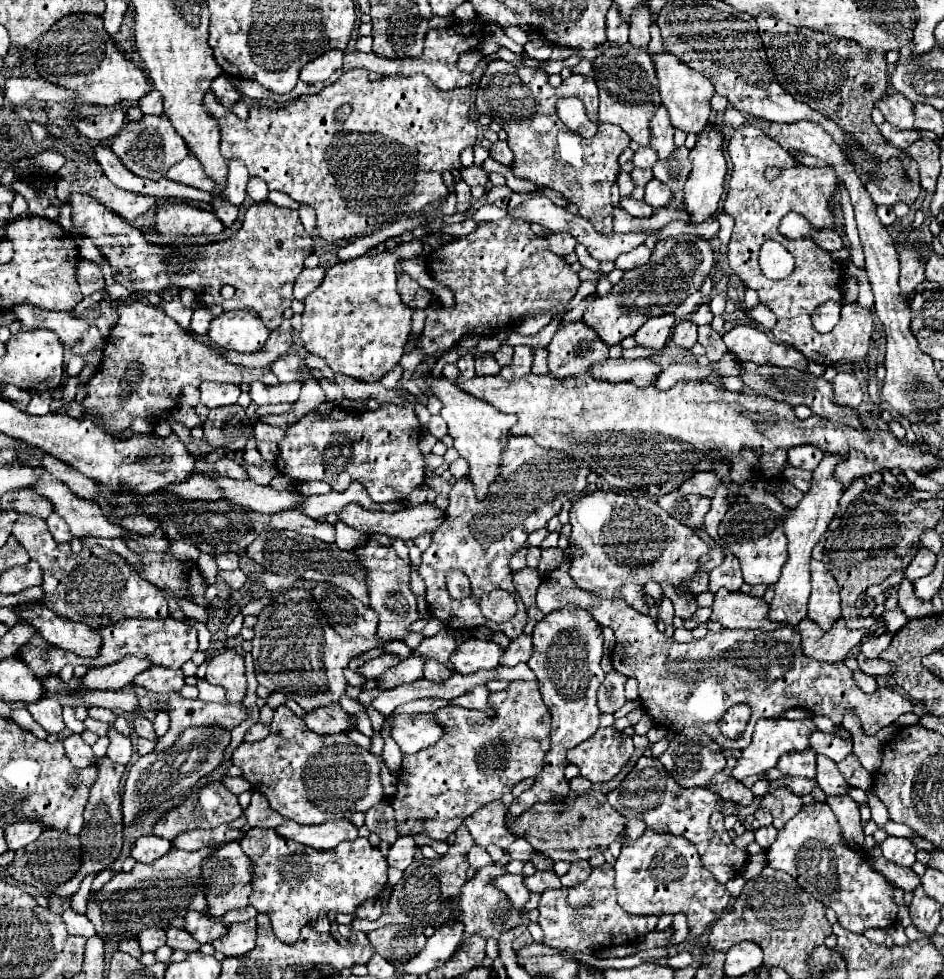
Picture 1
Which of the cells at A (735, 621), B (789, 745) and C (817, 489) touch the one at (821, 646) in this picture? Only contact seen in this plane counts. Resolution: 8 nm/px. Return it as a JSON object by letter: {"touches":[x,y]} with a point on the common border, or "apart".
{"A":"apart","B":"apart","C":{"touches":[800,622]}}

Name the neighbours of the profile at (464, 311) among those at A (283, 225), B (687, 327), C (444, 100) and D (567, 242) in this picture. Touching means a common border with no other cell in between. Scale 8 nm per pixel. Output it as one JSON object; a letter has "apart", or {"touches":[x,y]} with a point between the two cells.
{"A":"apart","B":"apart","C":"apart","D":{"touches":[551,251]}}

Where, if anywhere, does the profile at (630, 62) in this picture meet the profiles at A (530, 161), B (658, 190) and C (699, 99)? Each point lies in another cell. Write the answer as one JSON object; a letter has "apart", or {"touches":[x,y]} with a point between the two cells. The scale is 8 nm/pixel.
{"A":{"touches":[598,112]},"B":"apart","C":{"touches":[657,80]}}

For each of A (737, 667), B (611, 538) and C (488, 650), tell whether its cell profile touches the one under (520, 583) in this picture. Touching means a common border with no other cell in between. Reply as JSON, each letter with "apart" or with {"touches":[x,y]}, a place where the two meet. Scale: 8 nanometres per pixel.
{"A":{"touches":[536,591]},"B":"apart","C":"apart"}

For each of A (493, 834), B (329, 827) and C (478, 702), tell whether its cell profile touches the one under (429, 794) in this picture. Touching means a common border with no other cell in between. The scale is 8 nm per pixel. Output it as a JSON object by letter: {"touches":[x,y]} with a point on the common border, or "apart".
{"A":{"touches":[480,808]},"B":"apart","C":{"touches":[473,709]}}

